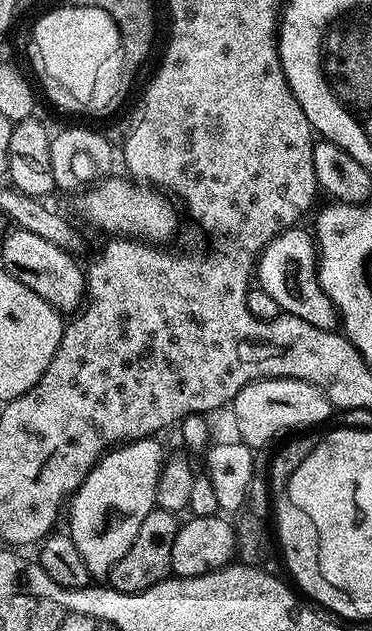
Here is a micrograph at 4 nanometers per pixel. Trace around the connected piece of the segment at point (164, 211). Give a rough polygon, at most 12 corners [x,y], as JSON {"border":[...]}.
{"border":[[125,175],[85,189],[79,214],[118,238],[155,246],[178,232],[179,209]]}

